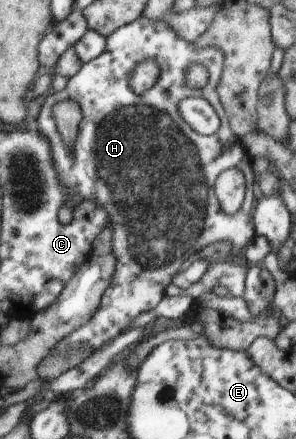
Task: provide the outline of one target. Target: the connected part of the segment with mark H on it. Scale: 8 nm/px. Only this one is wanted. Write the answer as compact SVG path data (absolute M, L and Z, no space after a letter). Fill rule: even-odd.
M144 16L137 17L133 22L120 26L105 38L104 52L97 58L81 64L75 74L72 74L66 82L65 88L46 92L46 98L41 107L37 109L38 116L33 127L46 136L50 158L54 172L58 176L58 184L68 192L66 202L56 212L58 222L68 224L72 220L72 210L80 202L94 202L104 208L108 216L109 226L112 228L112 256L115 258L114 273L110 285L102 292L98 308L94 314L86 320L86 324L74 328L64 336L50 352L55 356L72 349L92 348L96 349L121 334L129 323L143 312L148 312L162 300L164 294L171 289L172 278L178 270L184 266L184 261L203 247L219 241L228 241L231 244L230 258L239 255L240 249L251 244L254 235L252 218L249 211L253 201L253 173L251 172L251 159L244 153L241 140L229 131L223 117L221 103L218 102L216 86L224 66L224 56L216 46L206 46L204 50L198 50L193 42L186 42L178 38L164 22L150 20ZM142 60L154 60L160 76L150 86L150 90L142 94L134 94L128 88L128 74L130 68L135 68ZM197 61L206 68L208 80L206 86L200 90L192 90L184 86L184 74L190 62ZM201 97L212 106L219 119L219 131L212 135L198 135L176 112L176 104L182 98ZM60 100L74 100L80 108L80 122L77 126L76 140L72 146L64 146L50 114L50 106L54 106ZM236 168L242 172L245 183L245 196L238 214L226 216L220 210L213 183L224 170Z

